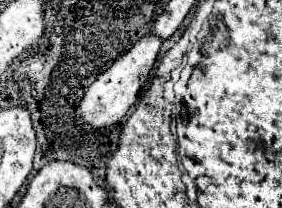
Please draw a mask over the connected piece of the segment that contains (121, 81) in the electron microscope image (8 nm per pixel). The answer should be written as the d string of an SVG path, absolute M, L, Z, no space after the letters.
M143 36L109 70L105 70L101 76L97 76L97 80L85 90L85 94L79 102L81 118L85 120L85 124L89 124L93 130L101 130L101 128L109 128L109 126L121 122L121 118L129 112L131 106L135 106L141 90L145 88L145 84L149 80L149 72L151 72L151 68L155 64L155 58L159 54L159 48L161 48L159 38Z

